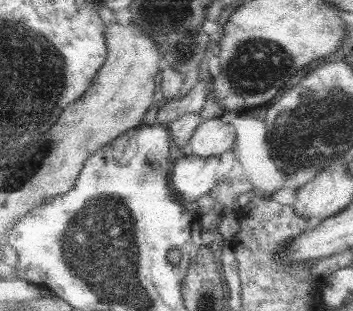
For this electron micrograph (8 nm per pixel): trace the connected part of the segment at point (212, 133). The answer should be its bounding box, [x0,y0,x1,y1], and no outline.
[189,117,237,158]

